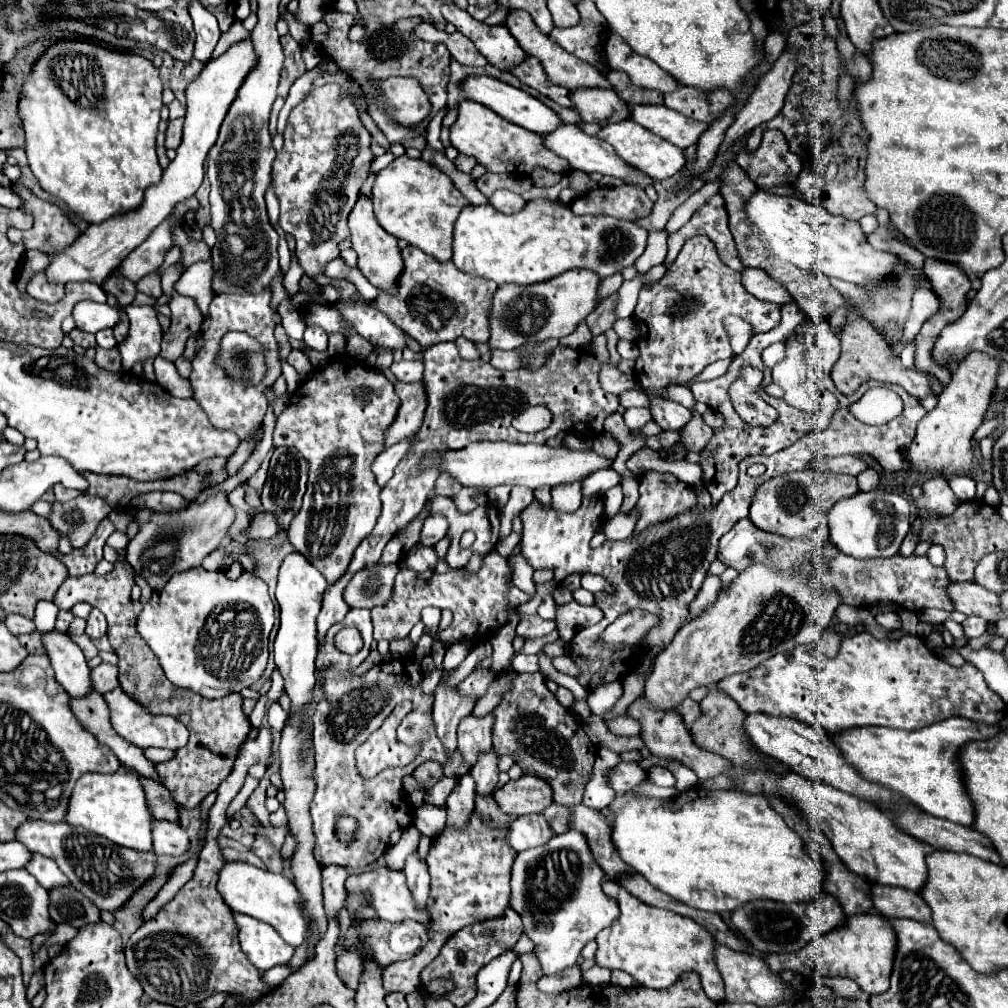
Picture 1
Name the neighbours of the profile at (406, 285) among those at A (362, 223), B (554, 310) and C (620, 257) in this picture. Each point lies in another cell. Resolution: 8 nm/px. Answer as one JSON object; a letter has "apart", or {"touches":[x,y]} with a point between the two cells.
{"A":{"touches":[399,277]},"B":{"touches":[488,312]},"C":{"touches":[474,275]}}

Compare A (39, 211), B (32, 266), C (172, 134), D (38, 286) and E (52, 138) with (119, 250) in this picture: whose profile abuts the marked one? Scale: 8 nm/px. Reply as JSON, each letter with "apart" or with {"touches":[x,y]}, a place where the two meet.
{"A":{"touches":[66,246]},"B":{"touches":[48,263]},"C":{"touches":[182,133]},"D":{"touches":[51,281]},"E":{"touches":[134,208]}}

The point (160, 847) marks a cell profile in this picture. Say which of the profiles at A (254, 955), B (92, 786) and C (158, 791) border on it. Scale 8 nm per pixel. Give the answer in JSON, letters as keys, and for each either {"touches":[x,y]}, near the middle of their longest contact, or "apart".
{"A":"apart","B":{"touches":[151,834]},"C":{"touches":[167,820]}}

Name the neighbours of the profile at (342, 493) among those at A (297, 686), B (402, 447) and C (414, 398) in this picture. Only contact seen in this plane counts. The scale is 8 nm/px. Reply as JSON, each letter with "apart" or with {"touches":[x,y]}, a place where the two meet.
{"A":{"touches":[313,566]},"B":{"touches":[372,470]},"C":{"touches":[396,414]}}

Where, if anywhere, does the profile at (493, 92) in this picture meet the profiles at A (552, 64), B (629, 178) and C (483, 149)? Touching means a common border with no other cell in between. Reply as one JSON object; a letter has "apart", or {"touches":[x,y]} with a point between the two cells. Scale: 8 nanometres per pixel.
{"A":"apart","B":{"touches":[553,129]},"C":{"touches":[505,118]}}

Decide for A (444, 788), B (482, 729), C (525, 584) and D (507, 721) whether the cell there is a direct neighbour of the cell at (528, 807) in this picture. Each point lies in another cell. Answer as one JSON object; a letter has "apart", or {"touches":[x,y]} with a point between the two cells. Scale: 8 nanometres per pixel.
{"A":"apart","B":"apart","C":"apart","D":{"touches":[543,780]}}

